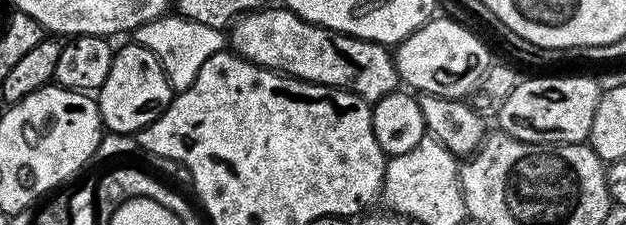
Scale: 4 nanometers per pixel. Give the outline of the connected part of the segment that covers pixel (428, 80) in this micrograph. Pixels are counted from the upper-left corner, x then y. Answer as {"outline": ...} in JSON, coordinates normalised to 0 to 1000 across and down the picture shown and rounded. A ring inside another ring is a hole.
{"outline":[[[703,76],[687,84],[668,138],[633,196],[631,276],[639,364],[649,391],[671,418],[730,444],[754,422],[784,293],[781,227],[765,160],[754,156],[740,107],[724,84]]]}

